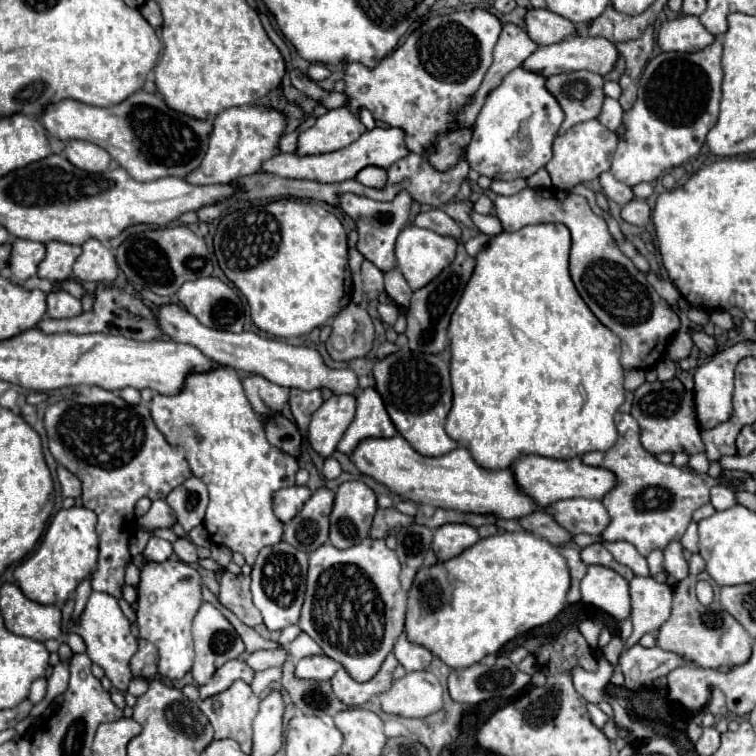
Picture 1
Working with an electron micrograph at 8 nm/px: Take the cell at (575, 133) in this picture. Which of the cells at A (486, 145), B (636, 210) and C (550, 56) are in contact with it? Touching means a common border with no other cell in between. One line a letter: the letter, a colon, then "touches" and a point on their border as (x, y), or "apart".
A: touches (551, 151)
B: apart
C: apart

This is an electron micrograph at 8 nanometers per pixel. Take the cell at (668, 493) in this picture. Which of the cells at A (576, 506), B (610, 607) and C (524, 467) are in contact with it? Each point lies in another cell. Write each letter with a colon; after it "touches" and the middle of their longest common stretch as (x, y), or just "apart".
A: touches (608, 514)
B: apart
C: touches (604, 468)

